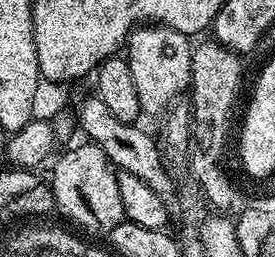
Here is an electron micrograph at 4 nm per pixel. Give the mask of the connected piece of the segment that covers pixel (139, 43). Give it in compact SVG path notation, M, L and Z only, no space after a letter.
M157 23L135 28L126 39L124 56L140 95L143 114L165 114L190 88L190 55L192 41L187 34Z

